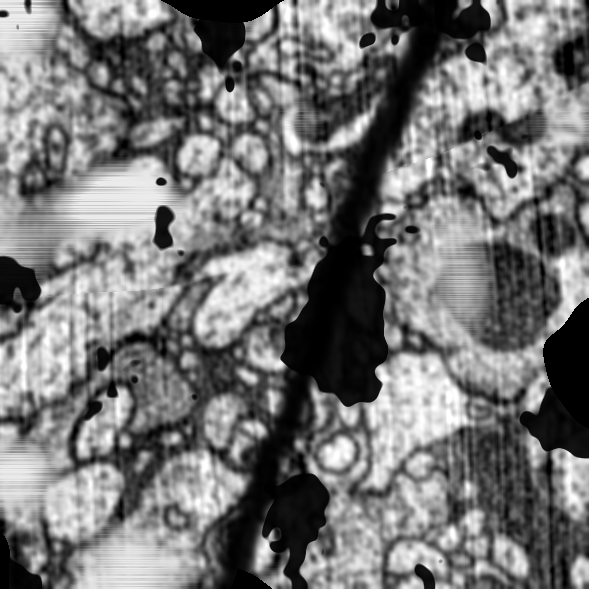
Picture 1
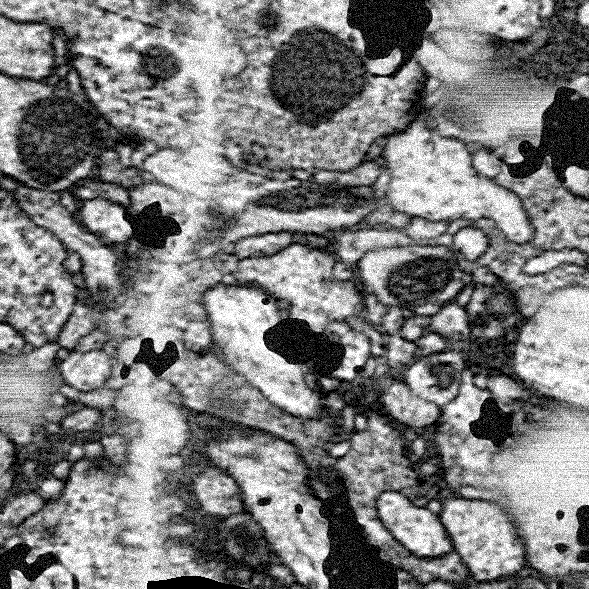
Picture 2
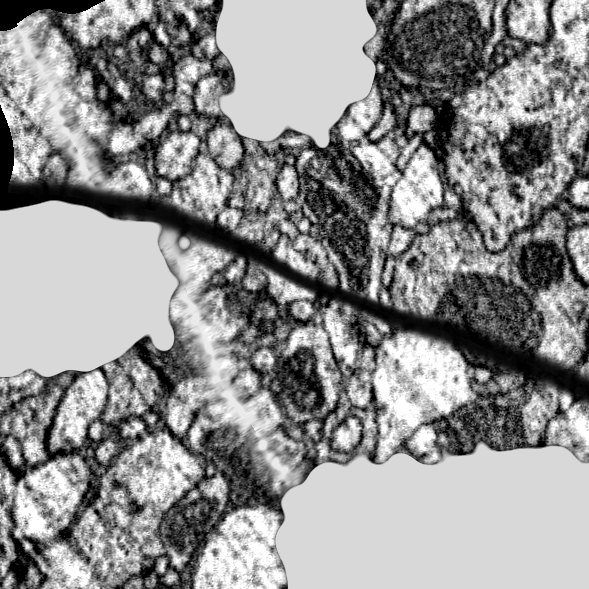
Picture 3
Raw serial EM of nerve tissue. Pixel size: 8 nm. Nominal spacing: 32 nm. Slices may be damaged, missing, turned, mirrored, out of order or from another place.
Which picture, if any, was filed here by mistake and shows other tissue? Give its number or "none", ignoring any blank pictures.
none

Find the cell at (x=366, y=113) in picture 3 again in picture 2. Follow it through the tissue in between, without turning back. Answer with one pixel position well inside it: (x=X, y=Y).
(x=116, y=224)

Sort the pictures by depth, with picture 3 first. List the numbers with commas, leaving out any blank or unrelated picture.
3, 1, 2

